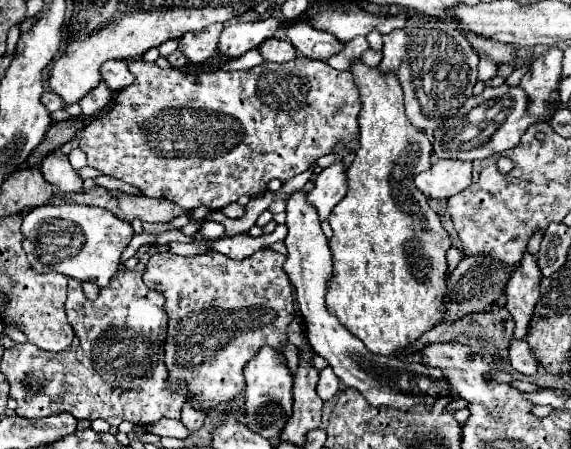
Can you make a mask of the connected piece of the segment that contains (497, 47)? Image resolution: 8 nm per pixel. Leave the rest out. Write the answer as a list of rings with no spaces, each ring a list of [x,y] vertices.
[[[456,26],[456,28],[468,38],[468,42],[472,44],[474,50],[486,52],[494,62],[508,62],[508,64],[510,64],[510,62],[516,58],[514,46],[506,46],[506,44],[502,44],[502,42],[488,42],[488,40],[484,40],[484,38],[476,38],[476,34],[470,34],[470,32],[462,30],[460,26]]]

